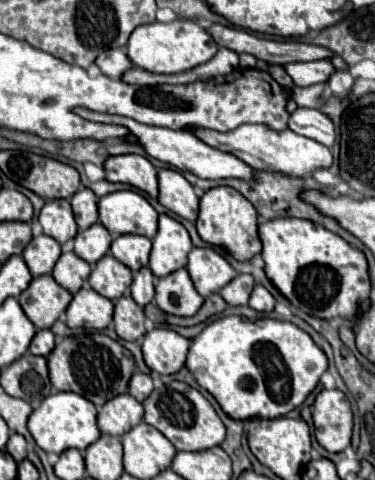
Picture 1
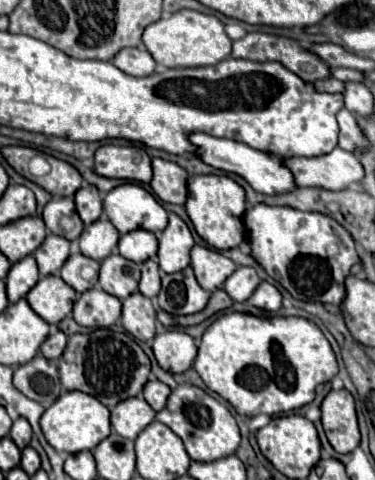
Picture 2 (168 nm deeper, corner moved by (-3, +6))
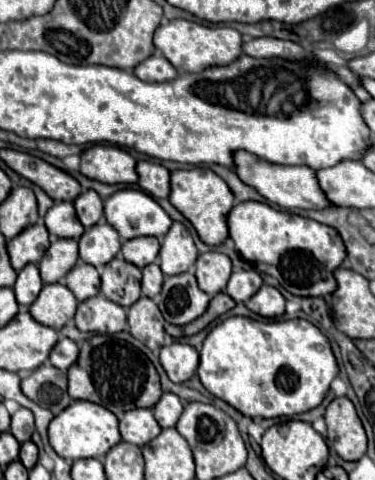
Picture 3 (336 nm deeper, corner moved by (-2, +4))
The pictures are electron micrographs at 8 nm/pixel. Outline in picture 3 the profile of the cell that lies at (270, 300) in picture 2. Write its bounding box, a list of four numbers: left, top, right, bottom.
[245,284,285,318]

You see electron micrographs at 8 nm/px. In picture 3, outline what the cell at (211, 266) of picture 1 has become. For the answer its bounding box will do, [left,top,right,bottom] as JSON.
[195,252,231,296]

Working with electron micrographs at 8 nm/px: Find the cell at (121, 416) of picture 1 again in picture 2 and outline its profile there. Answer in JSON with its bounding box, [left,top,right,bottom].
[110,396,156,440]

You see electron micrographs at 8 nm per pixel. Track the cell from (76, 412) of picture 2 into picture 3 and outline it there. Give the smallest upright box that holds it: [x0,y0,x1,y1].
[49,400,121,460]

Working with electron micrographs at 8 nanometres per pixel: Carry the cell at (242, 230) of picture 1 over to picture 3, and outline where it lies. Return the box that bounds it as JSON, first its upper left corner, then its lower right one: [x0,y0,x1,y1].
[169,168,233,246]

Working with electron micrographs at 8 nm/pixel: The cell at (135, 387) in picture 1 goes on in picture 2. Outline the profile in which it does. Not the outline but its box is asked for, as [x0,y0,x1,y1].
[142,378,168,412]

